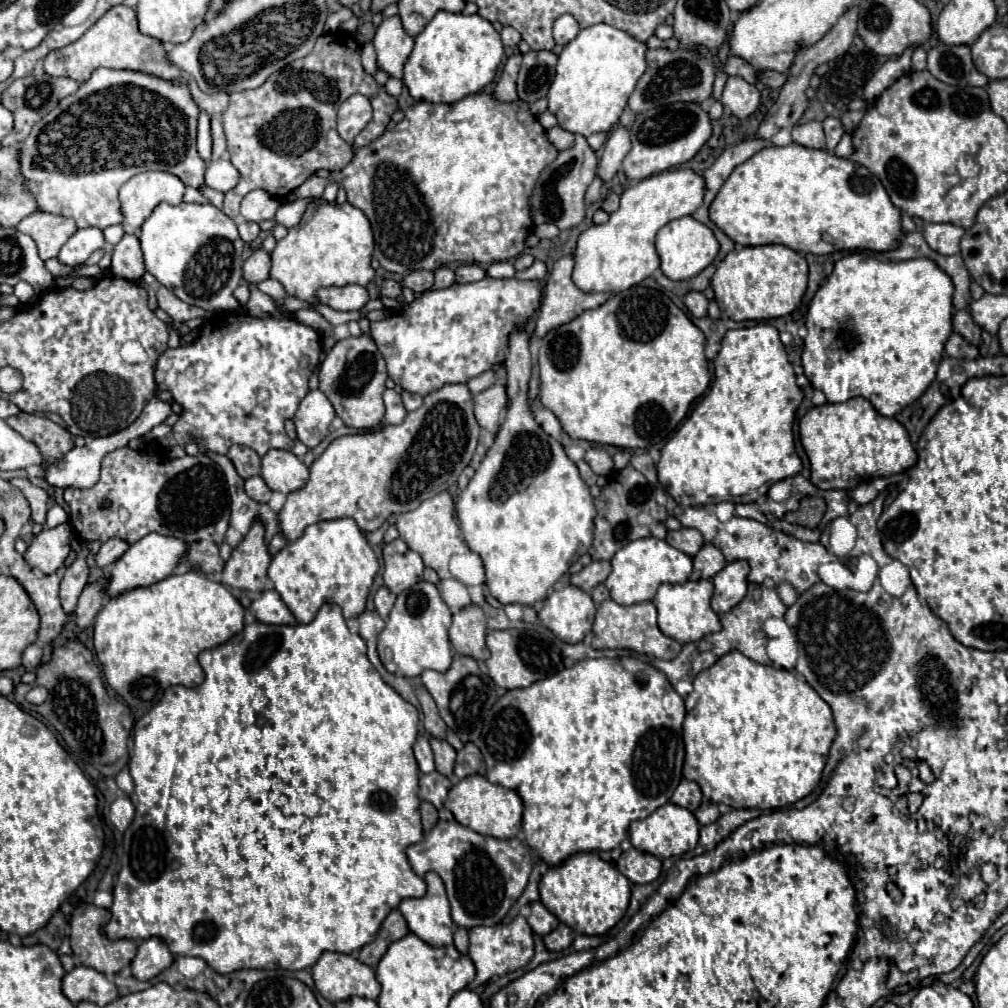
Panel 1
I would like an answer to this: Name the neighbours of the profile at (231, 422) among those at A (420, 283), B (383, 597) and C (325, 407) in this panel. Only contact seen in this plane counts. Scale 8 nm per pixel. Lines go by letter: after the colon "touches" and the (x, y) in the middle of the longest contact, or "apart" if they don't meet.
A: apart
B: apart
C: touches (299, 403)

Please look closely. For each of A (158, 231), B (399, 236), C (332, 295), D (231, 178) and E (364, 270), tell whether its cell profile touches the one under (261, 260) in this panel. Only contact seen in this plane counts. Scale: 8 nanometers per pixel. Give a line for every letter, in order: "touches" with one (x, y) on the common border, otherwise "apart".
A: touches (242, 272)
B: apart
C: apart
D: apart
E: touches (271, 265)

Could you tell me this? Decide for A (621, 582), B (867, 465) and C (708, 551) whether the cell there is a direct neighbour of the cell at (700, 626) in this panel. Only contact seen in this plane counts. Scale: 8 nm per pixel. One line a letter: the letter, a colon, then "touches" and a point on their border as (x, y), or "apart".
A: touches (669, 583)
B: apart
C: touches (700, 579)

